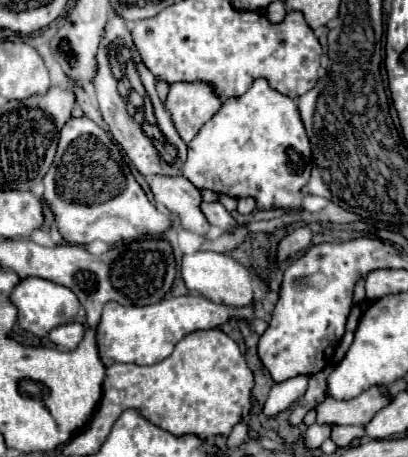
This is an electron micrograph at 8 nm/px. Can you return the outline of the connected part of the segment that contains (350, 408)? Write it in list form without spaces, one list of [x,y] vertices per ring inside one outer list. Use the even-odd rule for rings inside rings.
[[[370,387],[354,399],[338,401],[334,397],[326,397],[316,407],[316,423],[326,425],[366,425],[374,413],[378,413],[384,405],[388,405],[388,397],[380,391],[380,387]]]

